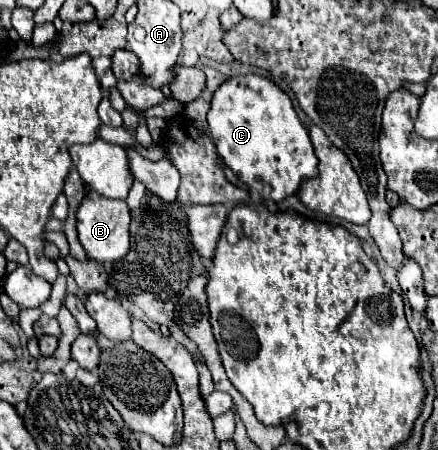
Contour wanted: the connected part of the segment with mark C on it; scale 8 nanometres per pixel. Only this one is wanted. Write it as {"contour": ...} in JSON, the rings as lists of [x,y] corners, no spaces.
{"contour":[[[247,74],[225,80],[213,92],[207,122],[225,166],[251,190],[261,192],[263,186],[271,186],[275,202],[295,194],[303,178],[317,174],[317,158],[307,128],[297,118],[289,96],[267,78]]]}

